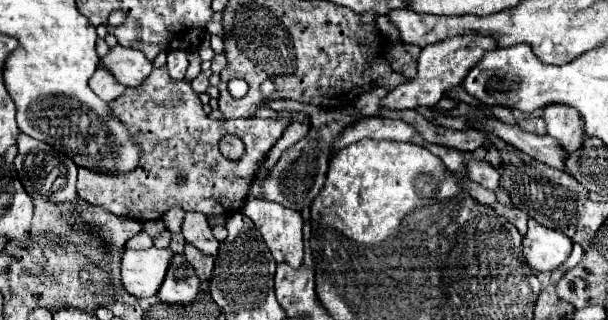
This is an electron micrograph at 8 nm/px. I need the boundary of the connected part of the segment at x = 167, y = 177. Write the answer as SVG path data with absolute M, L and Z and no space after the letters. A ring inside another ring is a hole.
M166 68L152 70L144 86L128 88L120 98L110 102L110 108L116 118L128 126L132 138L136 138L142 154L140 166L120 178L78 168L76 190L86 202L138 222L162 220L172 206L180 206L186 212L200 212L204 216L236 214L242 210L240 204L246 202L248 186L260 164L290 124L288 112L284 112L284 118L275 119L210 120L192 86L186 80L174 82ZM224 134L237 136L243 141L245 152L240 160L232 162L220 154L218 142Z

